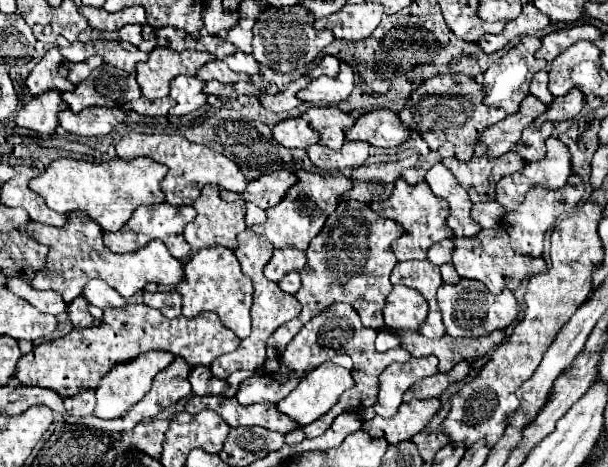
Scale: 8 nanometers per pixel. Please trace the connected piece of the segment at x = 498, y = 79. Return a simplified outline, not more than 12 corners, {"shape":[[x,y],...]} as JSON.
{"shape":[[525,36],[483,74],[487,106],[519,110],[539,38]]}

